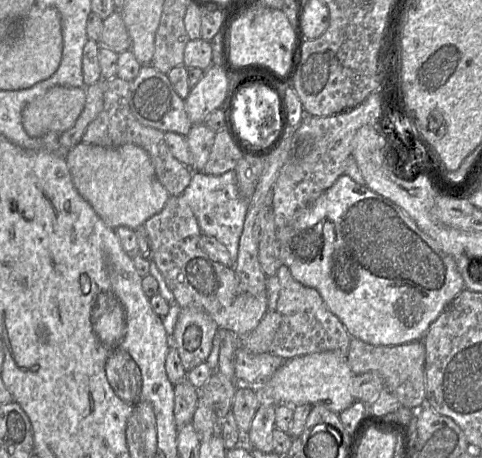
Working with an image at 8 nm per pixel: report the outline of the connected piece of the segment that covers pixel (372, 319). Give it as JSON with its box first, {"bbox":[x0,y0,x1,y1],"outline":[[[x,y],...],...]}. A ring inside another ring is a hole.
{"bbox":[277,174,465,346],"outline":[[[342,174],[330,188],[324,191],[309,207],[301,211],[287,226],[277,229],[277,240],[279,258],[282,265],[289,268],[292,277],[302,285],[318,291],[326,307],[342,322],[350,337],[358,338],[372,345],[395,346],[423,341],[430,325],[465,289],[463,278],[453,257],[446,254],[435,240],[424,233],[400,206],[375,193],[367,186],[361,186],[346,174]]]}

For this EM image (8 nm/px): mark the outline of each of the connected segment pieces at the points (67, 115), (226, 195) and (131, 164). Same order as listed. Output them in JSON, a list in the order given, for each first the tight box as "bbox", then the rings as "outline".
[{"bbox":[23,86,85,138],"outline":[[[54,86],[23,108],[23,128],[33,138],[48,133],[60,136],[73,127],[84,109],[85,101],[85,88]]]},{"bbox":[181,170,249,266],"outline":[[[229,170],[221,175],[193,172],[191,181],[181,197],[193,211],[201,233],[215,237],[221,242],[227,248],[235,266],[249,203],[249,200],[245,199],[239,192],[235,170]]]},{"bbox":[65,142,170,230],"outline":[[[80,142],[66,153],[65,159],[78,193],[114,230],[121,226],[136,230],[158,214],[170,197],[158,180],[149,155],[137,145],[102,147]]]}]

